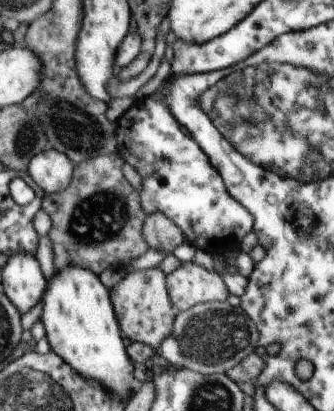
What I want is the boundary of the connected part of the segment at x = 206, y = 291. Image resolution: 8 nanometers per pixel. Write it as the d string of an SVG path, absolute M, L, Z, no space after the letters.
M184 261L182 264L166 275L165 283L171 303L177 311L185 311L200 303L211 303L212 301L224 302L227 301L230 294L228 287L222 281L219 273L210 272L194 261Z

